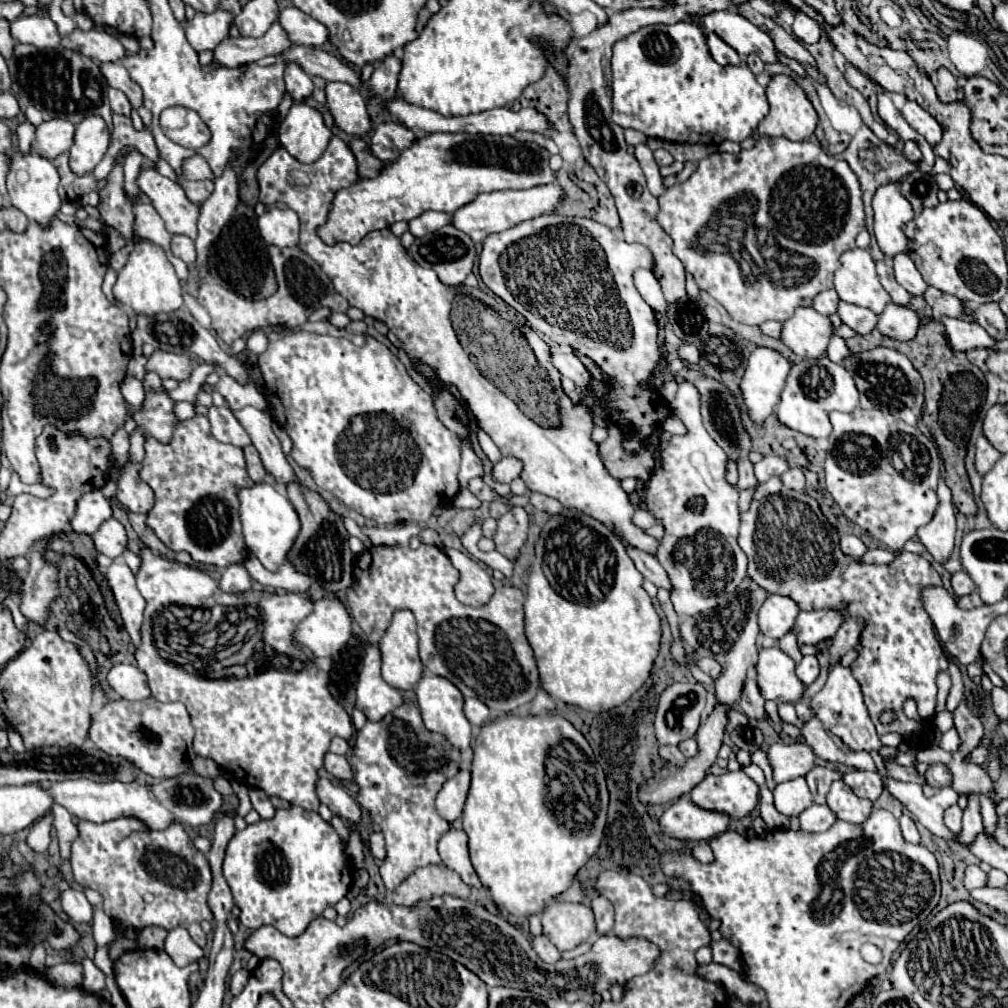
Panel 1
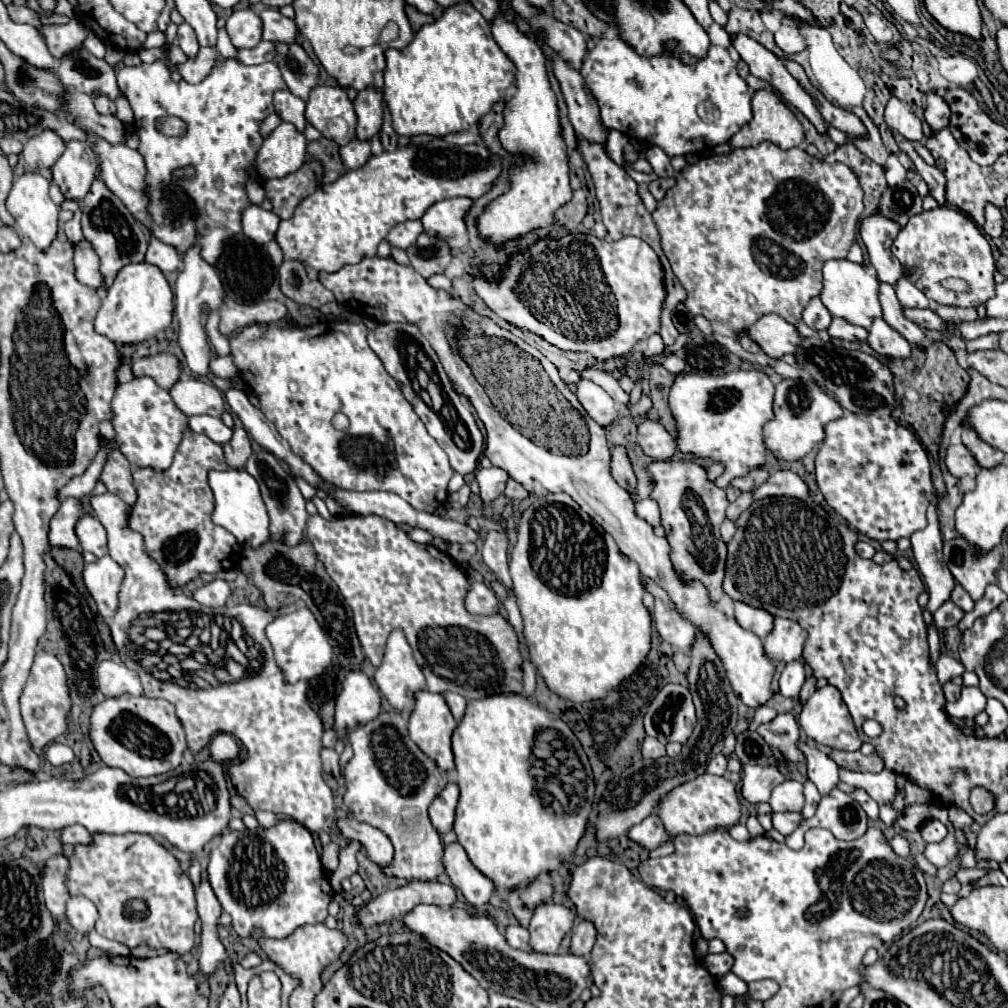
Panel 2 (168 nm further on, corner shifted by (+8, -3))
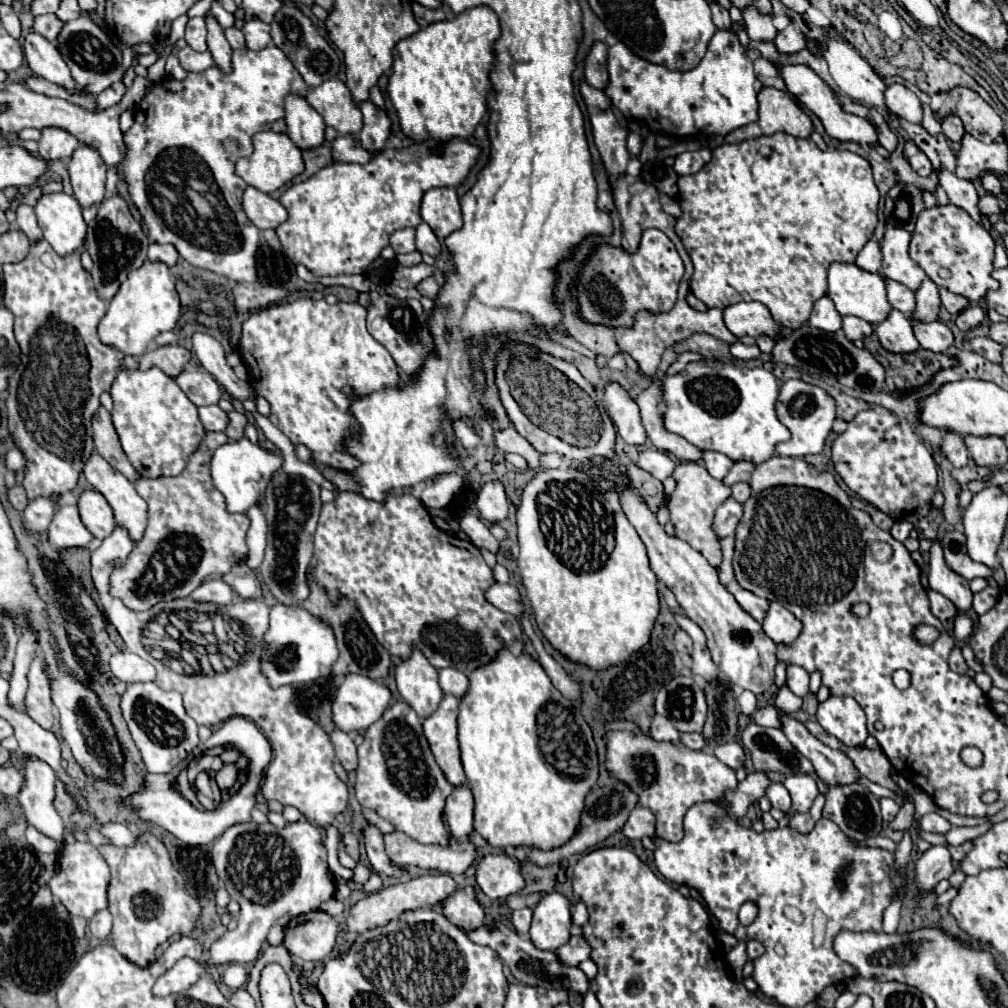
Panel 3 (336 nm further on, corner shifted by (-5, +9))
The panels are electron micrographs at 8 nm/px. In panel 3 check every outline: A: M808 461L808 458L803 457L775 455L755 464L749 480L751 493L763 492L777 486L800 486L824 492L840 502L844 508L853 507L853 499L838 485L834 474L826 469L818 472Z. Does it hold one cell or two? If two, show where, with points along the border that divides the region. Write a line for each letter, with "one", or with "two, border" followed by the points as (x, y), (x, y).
A: one

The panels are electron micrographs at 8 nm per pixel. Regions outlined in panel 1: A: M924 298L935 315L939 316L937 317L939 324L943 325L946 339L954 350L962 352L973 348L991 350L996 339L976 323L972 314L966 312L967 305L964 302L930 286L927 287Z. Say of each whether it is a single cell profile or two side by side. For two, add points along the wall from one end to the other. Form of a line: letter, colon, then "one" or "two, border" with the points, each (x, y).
A: two, border (939, 316), (945, 315), (968, 322), (975, 322)

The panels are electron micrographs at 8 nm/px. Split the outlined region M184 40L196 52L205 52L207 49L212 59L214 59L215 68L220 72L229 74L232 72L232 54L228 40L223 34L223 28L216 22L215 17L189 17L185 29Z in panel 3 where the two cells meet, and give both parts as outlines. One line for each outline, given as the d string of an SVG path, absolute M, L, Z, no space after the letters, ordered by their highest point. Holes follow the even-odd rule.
M189 17L185 29L184 40L196 52L205 52L207 49L207 25L205 17Z
M205 17L207 25L207 50L214 59L215 68L220 72L229 74L232 72L232 54L228 40L223 34L223 28L216 22L215 17Z

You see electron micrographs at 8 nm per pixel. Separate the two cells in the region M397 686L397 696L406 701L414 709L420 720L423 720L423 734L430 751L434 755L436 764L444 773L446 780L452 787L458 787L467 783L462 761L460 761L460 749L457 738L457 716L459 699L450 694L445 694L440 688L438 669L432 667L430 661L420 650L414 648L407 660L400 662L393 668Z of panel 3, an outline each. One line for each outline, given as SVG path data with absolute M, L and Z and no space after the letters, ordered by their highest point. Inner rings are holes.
M414 648L410 657L393 670L398 698L406 701L420 720L432 715L445 695L440 688L438 669L432 667L420 650Z
M445 694L437 710L423 720L423 734L436 764L452 787L467 783L457 738L459 699Z

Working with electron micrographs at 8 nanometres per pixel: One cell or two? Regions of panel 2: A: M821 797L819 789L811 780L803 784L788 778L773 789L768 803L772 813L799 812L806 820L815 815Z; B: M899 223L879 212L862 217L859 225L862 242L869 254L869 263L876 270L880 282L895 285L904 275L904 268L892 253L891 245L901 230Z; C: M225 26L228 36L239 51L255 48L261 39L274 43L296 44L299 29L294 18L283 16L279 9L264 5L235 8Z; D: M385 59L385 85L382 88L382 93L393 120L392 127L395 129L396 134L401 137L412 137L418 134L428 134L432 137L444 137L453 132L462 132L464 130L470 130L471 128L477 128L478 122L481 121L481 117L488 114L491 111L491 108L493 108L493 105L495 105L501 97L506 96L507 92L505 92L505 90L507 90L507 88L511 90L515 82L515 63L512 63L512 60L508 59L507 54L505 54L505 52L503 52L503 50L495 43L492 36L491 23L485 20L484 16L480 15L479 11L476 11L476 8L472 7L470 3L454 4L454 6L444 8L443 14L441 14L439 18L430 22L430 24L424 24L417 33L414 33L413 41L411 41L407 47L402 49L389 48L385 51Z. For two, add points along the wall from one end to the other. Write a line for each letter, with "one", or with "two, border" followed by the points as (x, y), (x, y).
A: two, border (804, 784), (803, 798), (801, 812)
B: one
C: two, border (257, 8), (258, 16), (262, 21), (262, 38)
D: one

